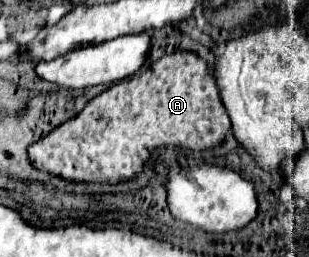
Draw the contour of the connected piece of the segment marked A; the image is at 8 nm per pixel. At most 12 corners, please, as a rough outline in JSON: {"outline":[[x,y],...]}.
{"outline":[[174,52],[30,146],[36,168],[118,182],[230,118],[206,62]]}

